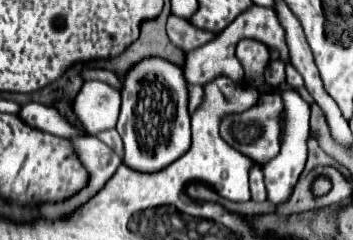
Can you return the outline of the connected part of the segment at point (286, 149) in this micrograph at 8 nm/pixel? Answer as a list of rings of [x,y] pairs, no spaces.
[[[295,90],[281,92],[283,104],[285,104],[285,140],[281,144],[281,152],[265,166],[265,186],[267,186],[267,198],[275,206],[285,202],[289,194],[293,192],[299,174],[303,172],[305,160],[307,160],[307,138],[309,138],[309,106],[305,100],[297,96]]]

